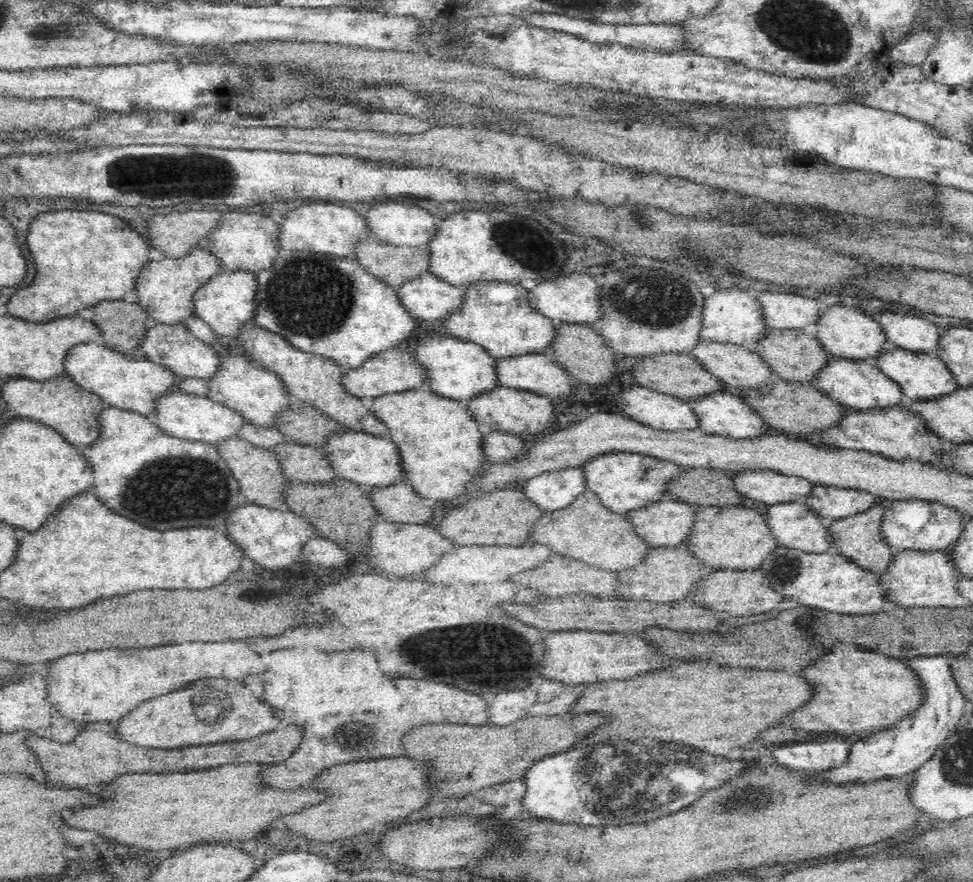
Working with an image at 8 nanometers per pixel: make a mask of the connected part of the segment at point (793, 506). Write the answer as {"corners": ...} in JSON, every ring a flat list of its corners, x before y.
{"corners":[[804,501,766,507,766,526,780,547,804,552,830,552,832,539,825,521]]}

